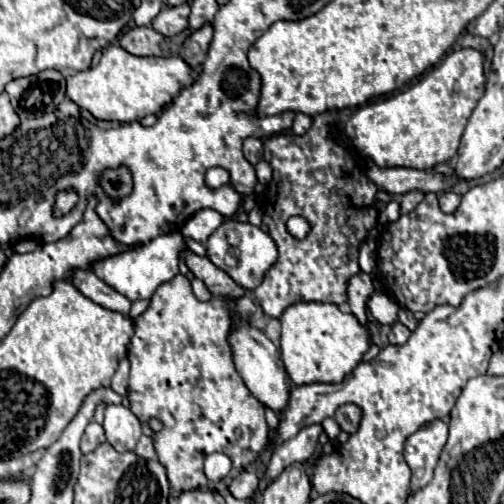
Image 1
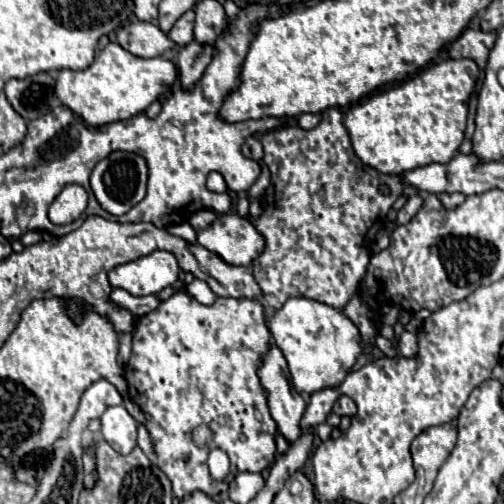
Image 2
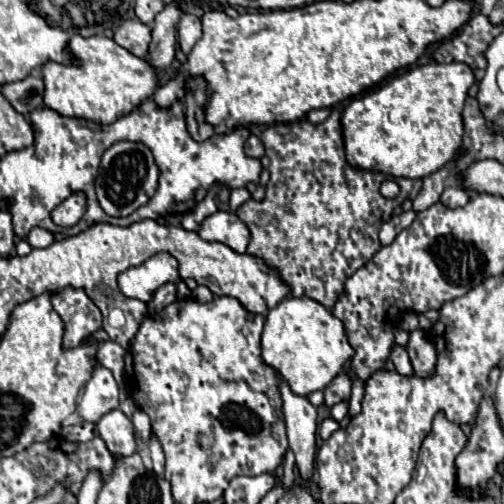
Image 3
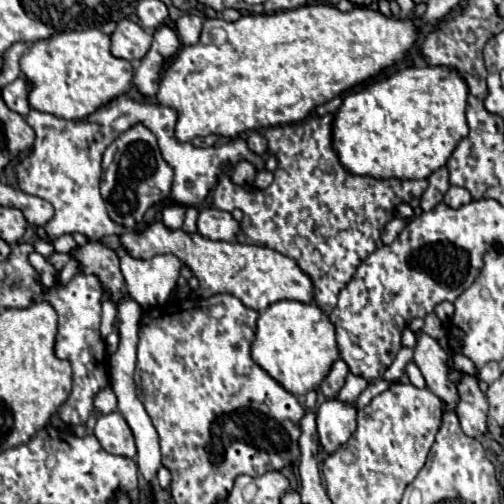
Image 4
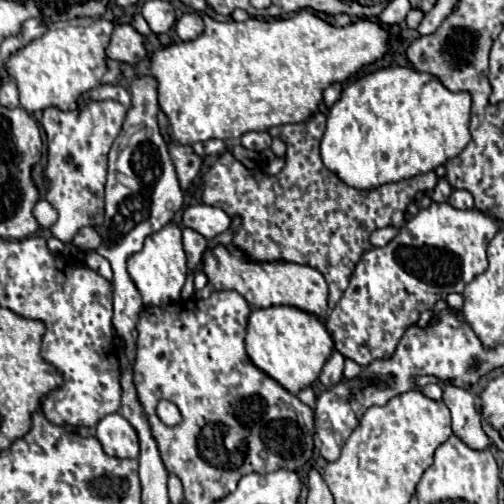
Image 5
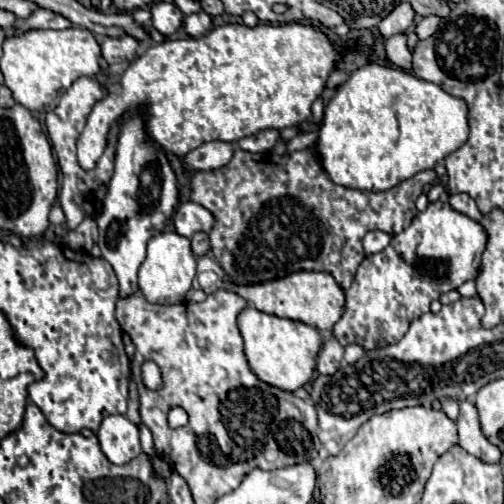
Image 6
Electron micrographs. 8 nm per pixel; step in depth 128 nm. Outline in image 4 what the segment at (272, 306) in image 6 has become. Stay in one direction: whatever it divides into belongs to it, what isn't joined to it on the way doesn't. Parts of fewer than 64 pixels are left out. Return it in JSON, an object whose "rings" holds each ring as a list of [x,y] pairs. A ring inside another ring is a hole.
{"rings":[[[162,222],[150,224],[144,232],[128,232],[120,236],[120,242],[128,248],[134,258],[152,258],[156,254],[174,254],[178,256],[194,276],[200,280],[200,288],[196,294],[212,296],[212,294],[232,294],[240,298],[248,308],[264,312],[270,304],[280,300],[298,300],[312,302],[314,300],[314,284],[312,278],[296,264],[296,260],[262,246],[250,246],[240,242],[216,242],[204,238],[200,234],[186,234],[184,230],[168,230]]]}

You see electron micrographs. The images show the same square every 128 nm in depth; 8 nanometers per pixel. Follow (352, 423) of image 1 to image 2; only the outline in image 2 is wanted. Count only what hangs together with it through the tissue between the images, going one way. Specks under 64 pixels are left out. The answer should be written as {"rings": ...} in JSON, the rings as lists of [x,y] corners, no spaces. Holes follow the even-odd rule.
{"rings":[[[340,396],[334,404],[334,412],[338,416],[354,416],[356,414],[356,404],[350,396]]]}

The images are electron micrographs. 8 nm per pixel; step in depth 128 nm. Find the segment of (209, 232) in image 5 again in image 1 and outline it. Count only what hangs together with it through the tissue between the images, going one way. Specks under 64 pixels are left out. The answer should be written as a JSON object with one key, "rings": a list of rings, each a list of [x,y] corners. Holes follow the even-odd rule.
{"rings":[[[224,220],[220,228],[206,240],[206,250],[208,258],[212,264],[216,264],[220,270],[230,274],[242,288],[254,290],[264,278],[264,272],[276,262],[278,252],[274,240],[262,232],[258,226],[252,226],[250,222],[238,222],[238,220]],[[230,258],[230,262],[228,262]]]}

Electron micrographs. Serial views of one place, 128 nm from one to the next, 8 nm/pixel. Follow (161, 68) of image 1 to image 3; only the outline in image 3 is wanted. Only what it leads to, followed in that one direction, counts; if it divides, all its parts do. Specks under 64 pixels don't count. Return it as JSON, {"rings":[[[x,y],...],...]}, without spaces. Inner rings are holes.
{"rings":[[[72,36],[68,52],[80,64],[46,62],[42,66],[44,106],[62,116],[110,124],[118,116],[124,116],[138,108],[140,102],[152,96],[154,92],[156,86],[154,68],[146,60],[136,58],[134,54],[118,46],[112,38]]]}

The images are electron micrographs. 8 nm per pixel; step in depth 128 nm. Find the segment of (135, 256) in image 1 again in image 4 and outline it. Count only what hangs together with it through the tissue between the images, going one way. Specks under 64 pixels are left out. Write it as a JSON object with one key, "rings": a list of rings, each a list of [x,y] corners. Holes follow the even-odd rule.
{"rings":[[[116,236],[106,238],[104,244],[118,254],[120,266],[122,266],[122,274],[124,274],[124,280],[126,280],[126,292],[128,292],[142,308],[162,306],[162,304],[166,304],[166,302],[172,298],[172,294],[174,294],[174,290],[176,290],[178,276],[180,276],[180,268],[182,268],[180,258],[176,258],[174,254],[158,254],[158,256],[154,256],[154,258],[150,258],[150,260],[134,258],[134,256],[130,256],[128,250],[118,242]]]}

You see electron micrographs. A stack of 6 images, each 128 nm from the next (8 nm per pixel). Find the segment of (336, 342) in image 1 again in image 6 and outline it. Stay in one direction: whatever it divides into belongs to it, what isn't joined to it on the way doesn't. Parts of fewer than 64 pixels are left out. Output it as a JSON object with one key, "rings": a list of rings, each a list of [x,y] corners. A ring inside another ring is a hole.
{"rings":[[[246,306],[238,314],[238,328],[244,338],[244,354],[248,364],[262,382],[286,392],[294,392],[312,380],[316,370],[316,356],[322,346],[322,336],[316,328],[296,320],[264,314],[256,306]]]}

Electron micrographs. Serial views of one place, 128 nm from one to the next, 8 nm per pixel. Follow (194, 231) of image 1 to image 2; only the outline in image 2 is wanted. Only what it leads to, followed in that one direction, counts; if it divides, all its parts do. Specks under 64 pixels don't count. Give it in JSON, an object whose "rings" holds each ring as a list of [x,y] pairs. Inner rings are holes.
{"rings":[[[200,210],[200,212],[196,212],[196,214],[190,218],[190,224],[194,226],[194,230],[202,230],[202,228],[206,228],[208,224],[212,224],[214,218],[216,218],[216,212],[212,212],[212,210]]]}

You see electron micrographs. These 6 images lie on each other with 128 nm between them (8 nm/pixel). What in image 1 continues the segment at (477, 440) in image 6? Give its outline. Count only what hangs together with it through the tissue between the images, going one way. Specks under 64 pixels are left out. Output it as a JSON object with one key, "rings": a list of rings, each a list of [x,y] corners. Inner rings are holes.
{"rings":[[[394,322],[392,330],[390,330],[390,334],[388,334],[388,340],[390,340],[390,344],[394,344],[394,346],[402,346],[402,344],[408,342],[408,336],[410,336],[410,330],[408,330],[404,324]]]}

